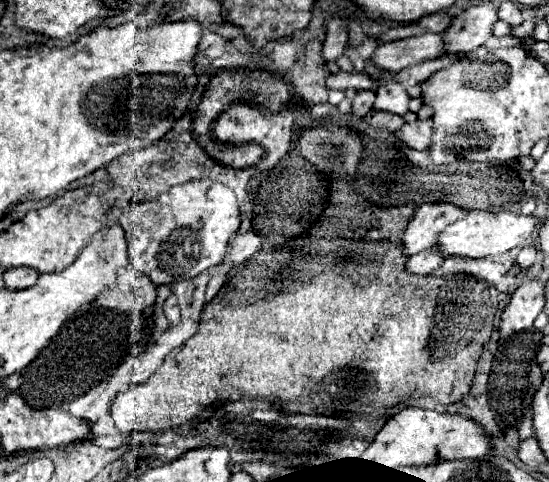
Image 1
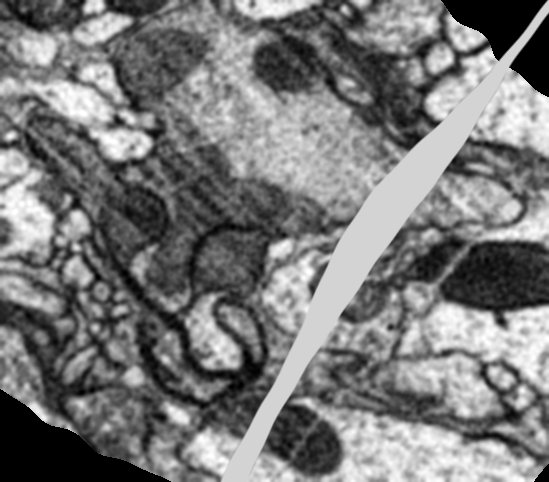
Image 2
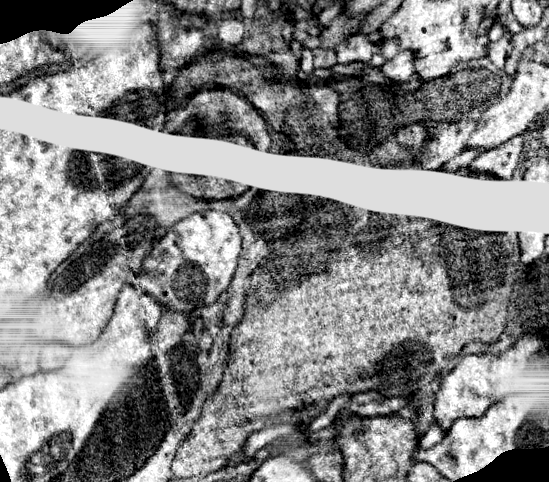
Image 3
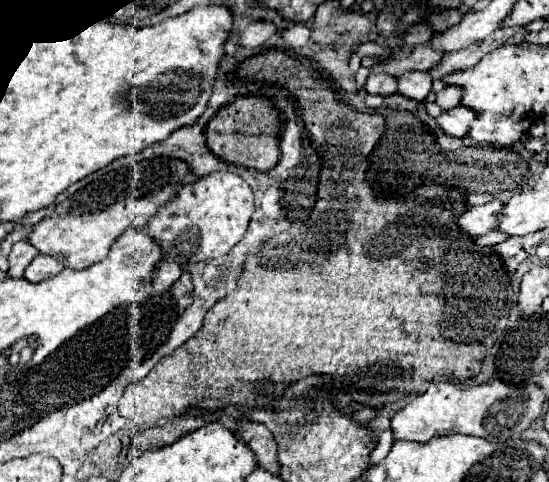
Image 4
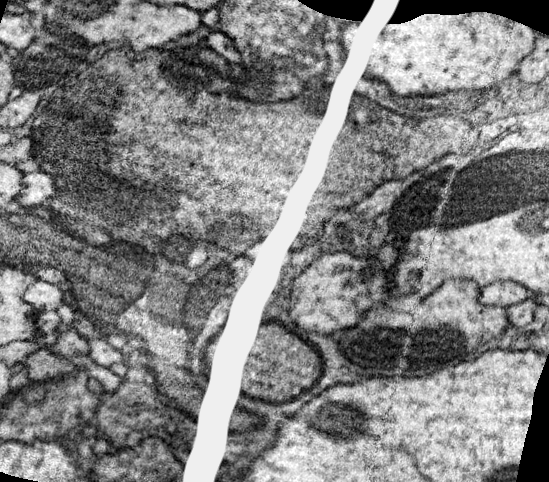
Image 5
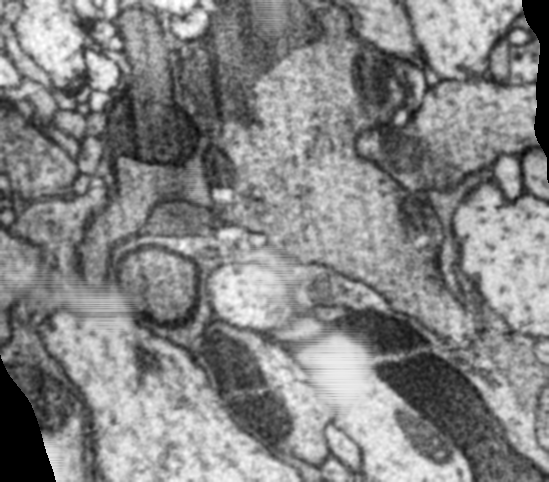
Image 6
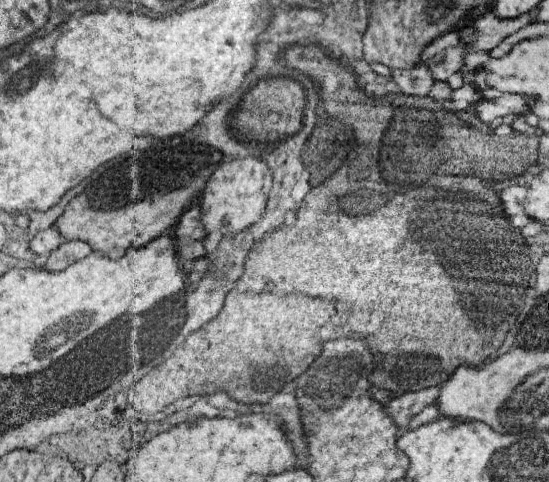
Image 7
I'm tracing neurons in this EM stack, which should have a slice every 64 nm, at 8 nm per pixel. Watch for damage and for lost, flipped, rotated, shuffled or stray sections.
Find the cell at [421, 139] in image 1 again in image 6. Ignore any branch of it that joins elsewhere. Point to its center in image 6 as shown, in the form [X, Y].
[105, 75]

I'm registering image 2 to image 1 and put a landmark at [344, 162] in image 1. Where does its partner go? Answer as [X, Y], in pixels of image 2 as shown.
[164, 255]

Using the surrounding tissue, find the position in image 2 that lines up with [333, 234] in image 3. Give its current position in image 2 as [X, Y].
[211, 198]

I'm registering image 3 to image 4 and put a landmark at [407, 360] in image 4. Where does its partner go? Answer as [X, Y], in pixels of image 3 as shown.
[435, 332]

